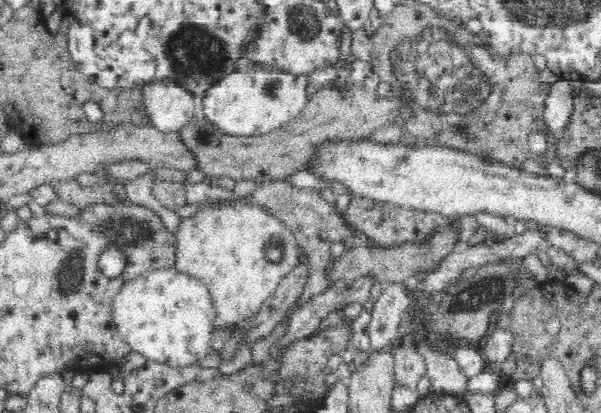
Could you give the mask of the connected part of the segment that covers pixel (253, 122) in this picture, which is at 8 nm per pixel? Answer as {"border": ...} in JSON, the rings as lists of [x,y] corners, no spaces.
{"border":[[[239,69],[210,86],[199,100],[206,121],[224,134],[249,137],[269,133],[298,117],[307,105],[308,76],[293,76],[275,70],[241,72]]]}

